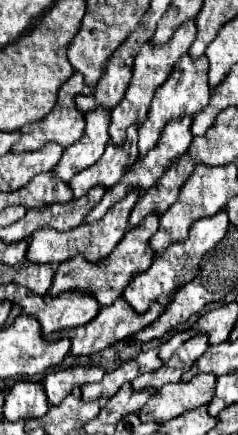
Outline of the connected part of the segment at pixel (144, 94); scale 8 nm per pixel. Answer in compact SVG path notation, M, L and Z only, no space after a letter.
M188 20L186 24L178 26L172 34L172 38L164 44L164 46L154 46L152 42L146 42L136 60L134 60L134 70L132 70L132 80L128 84L128 90L122 98L122 104L118 104L114 110L112 110L112 122L110 122L110 136L112 136L112 144L120 146L124 140L126 140L126 130L128 126L136 124L136 126L142 126L142 120L146 120L146 112L150 108L150 100L154 96L154 90L158 86L162 86L162 82L166 82L166 78L170 76L176 60L180 60L180 56L184 56L190 48L190 44L194 42L196 38L196 20Z

